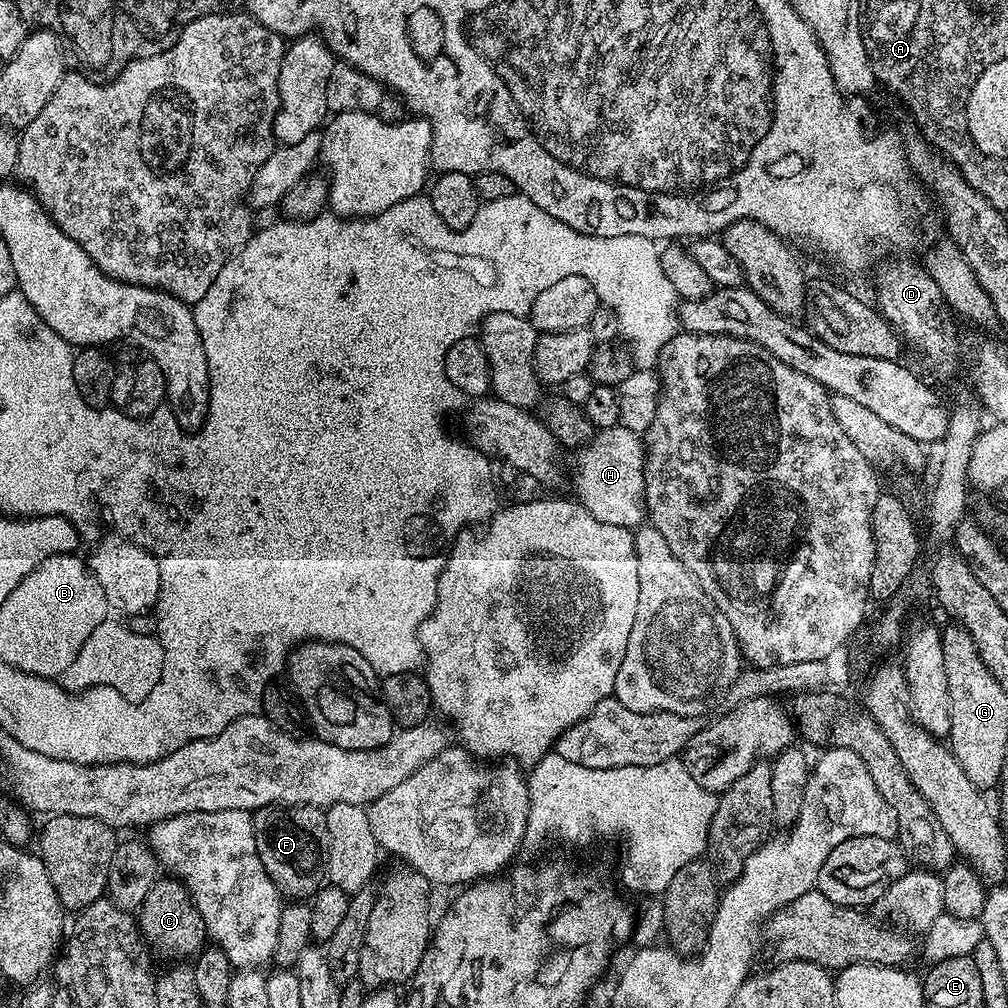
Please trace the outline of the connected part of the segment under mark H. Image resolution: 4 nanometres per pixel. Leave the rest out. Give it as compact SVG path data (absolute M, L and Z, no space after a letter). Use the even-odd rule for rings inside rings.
M619 426L599 429L592 439L579 449L576 460L576 492L578 503L598 522L622 526L629 530L643 525L646 520L644 506L644 462L646 449L641 433Z

